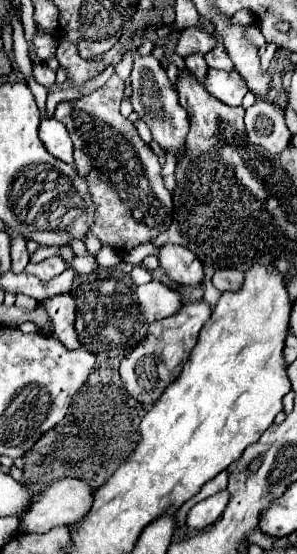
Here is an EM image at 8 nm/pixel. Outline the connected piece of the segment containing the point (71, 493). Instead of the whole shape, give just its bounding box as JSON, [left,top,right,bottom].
[20,477,92,533]

